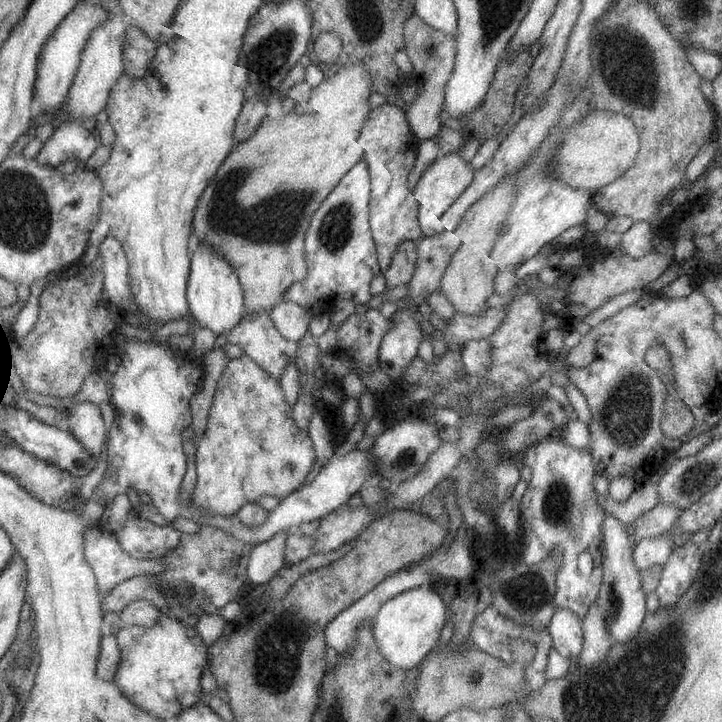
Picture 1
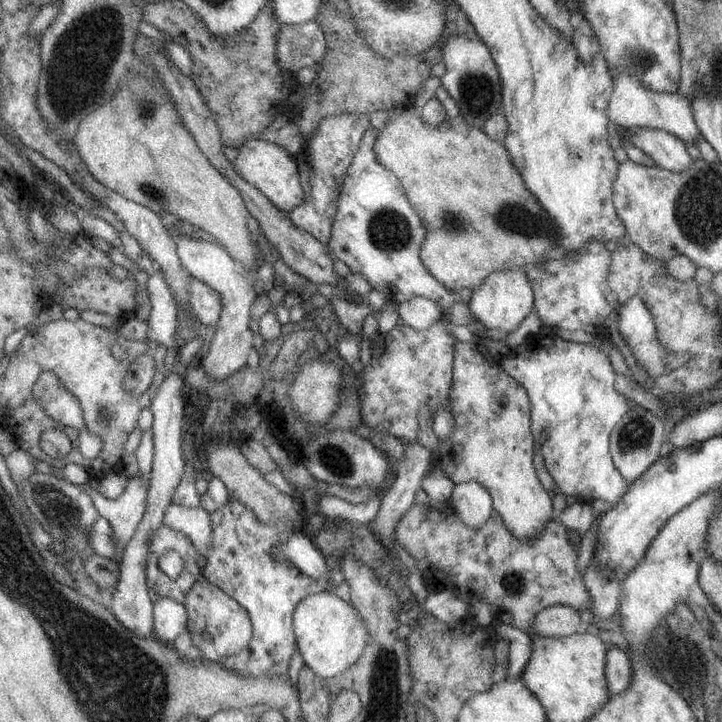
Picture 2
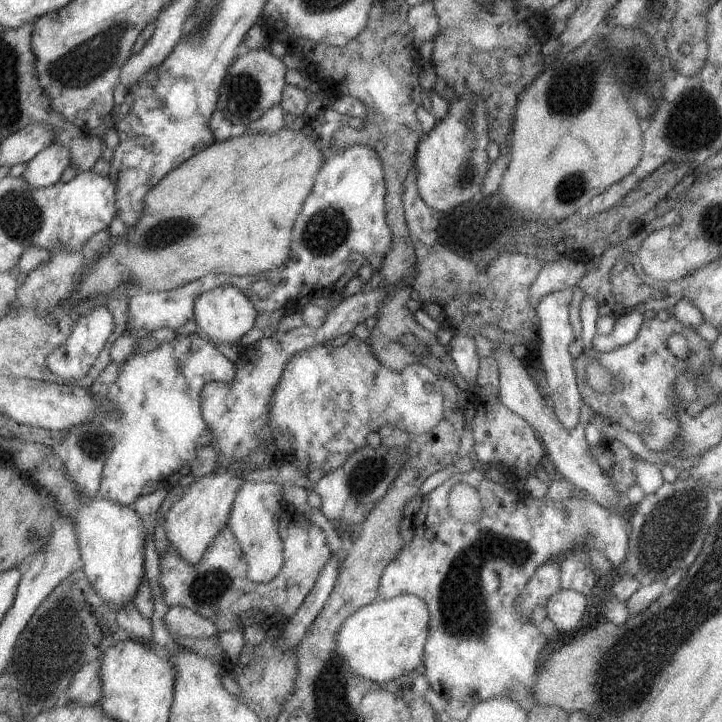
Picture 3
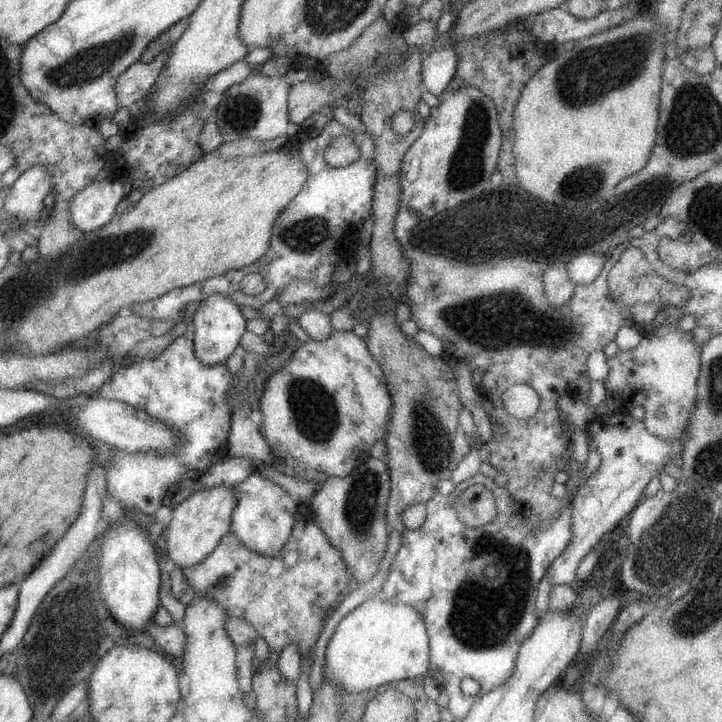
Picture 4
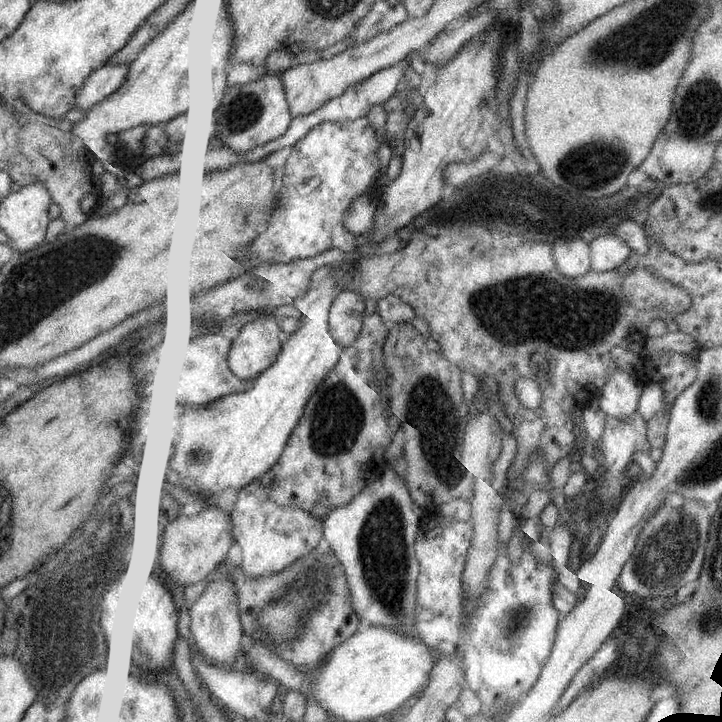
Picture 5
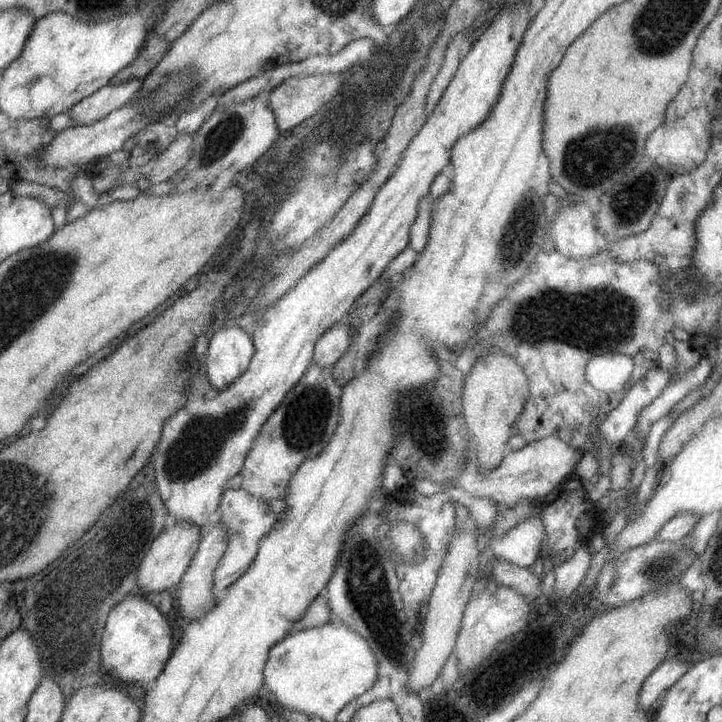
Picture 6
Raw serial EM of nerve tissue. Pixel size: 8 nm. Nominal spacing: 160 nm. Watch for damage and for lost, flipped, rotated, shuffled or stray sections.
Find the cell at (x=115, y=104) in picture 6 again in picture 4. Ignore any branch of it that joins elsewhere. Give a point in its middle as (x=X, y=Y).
(x=136, y=81)

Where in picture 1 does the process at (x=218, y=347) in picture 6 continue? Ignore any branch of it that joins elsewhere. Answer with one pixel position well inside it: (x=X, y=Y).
(x=213, y=294)

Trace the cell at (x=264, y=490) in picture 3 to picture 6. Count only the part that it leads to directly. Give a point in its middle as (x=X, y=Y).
(x=247, y=520)

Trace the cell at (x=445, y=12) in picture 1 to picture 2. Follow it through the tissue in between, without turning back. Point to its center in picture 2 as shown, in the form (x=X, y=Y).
(x=296, y=2)

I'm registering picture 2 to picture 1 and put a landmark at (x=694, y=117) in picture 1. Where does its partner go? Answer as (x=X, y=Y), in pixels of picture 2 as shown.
(x=17, y=120)

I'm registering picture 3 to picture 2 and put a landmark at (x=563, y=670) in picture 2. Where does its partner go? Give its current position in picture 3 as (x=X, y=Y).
(x=150, y=670)

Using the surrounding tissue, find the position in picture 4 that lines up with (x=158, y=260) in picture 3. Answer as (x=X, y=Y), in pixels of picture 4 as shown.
(x=146, y=263)

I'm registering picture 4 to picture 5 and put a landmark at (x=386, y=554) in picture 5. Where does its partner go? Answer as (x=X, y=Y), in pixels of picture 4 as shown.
(x=368, y=543)

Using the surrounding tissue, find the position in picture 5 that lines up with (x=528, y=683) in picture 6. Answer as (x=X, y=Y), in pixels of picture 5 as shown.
(x=554, y=694)

